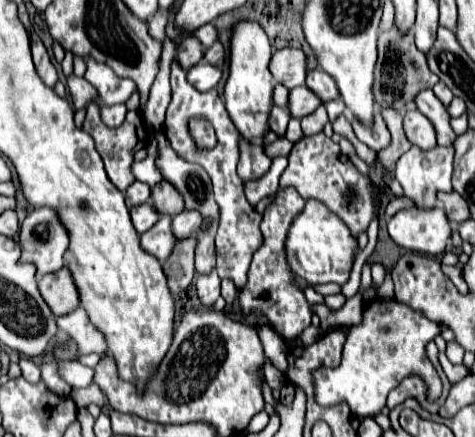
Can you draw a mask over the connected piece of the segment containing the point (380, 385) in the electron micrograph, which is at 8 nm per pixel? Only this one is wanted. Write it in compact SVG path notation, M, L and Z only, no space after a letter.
M395 298L365 302L361 324L347 328L341 364L337 368L317 368L311 372L315 402L319 406L345 402L357 418L377 416L387 402L387 394L407 376L419 376L427 386L427 400L435 402L441 396L441 380L425 354L425 346L439 332L441 326L437 322L431 322L423 312L411 310Z

